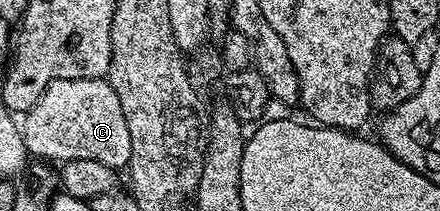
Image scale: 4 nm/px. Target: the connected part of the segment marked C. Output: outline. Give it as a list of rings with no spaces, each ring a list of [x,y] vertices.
[[[57,79],[49,83],[41,99],[22,118],[21,132],[28,154],[47,163],[93,159],[116,171],[131,163],[129,127],[125,127],[121,99],[106,79]]]

